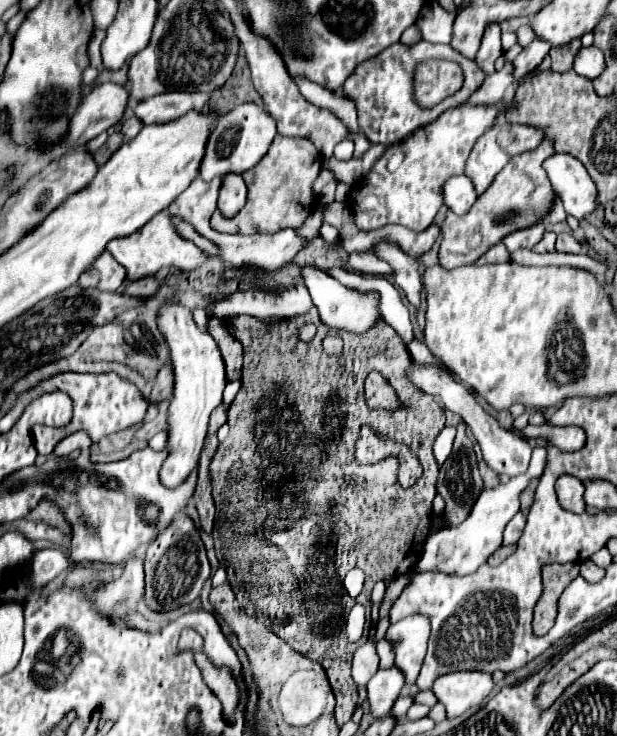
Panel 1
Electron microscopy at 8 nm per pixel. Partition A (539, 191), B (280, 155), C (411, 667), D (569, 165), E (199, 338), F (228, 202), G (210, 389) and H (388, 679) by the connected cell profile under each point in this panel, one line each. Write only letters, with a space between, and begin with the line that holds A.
A
B
C
D
E G
F
H

